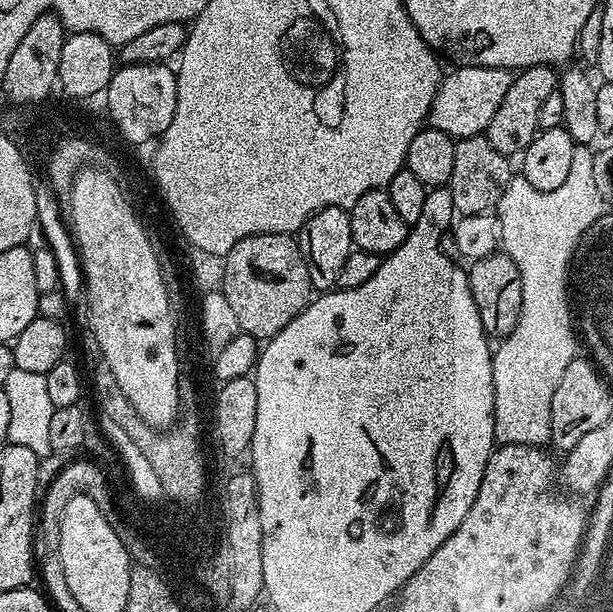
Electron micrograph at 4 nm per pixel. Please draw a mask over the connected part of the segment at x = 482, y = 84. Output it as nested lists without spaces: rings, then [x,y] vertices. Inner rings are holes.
[[[457,65],[454,71],[444,76],[441,87],[437,91],[435,101],[429,110],[428,126],[442,130],[453,140],[470,138],[485,132],[491,117],[503,105],[503,97],[507,97],[507,89],[511,89],[515,75],[508,67],[466,67]]]

